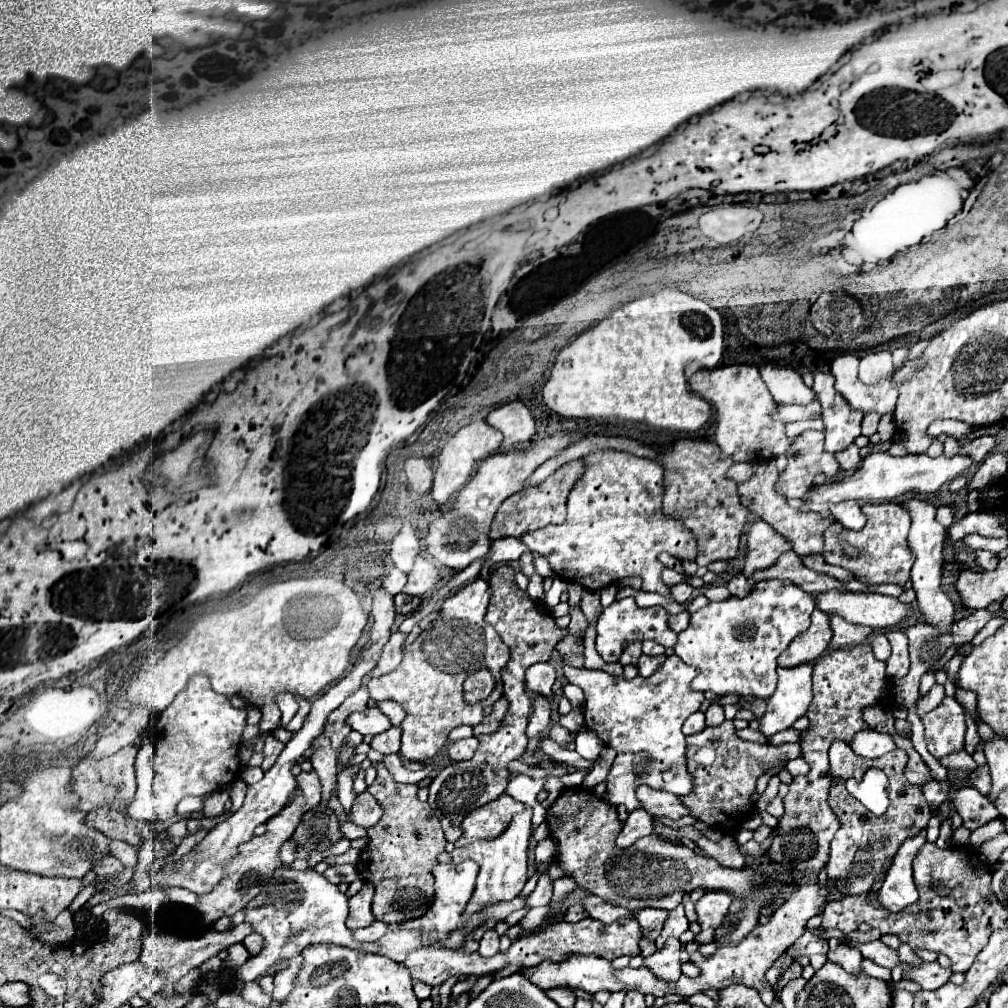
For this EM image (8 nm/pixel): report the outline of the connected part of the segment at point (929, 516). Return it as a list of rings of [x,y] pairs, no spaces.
[[[912,498],[906,504],[906,510],[910,512],[910,518],[912,518],[912,528],[908,534],[908,546],[916,556],[916,562],[912,566],[912,588],[916,592],[916,604],[924,616],[924,622],[928,626],[934,626],[940,634],[944,634],[954,624],[954,604],[950,602],[950,598],[940,588],[942,544],[944,544],[946,530],[936,522],[936,518],[934,518],[936,508],[932,504],[918,500],[918,498]]]

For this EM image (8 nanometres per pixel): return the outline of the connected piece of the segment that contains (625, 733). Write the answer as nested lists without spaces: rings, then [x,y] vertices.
[[[676,654],[668,656],[664,660],[664,664],[648,678],[636,676],[634,680],[624,680],[622,676],[610,676],[608,672],[602,670],[586,670],[586,668],[574,668],[568,664],[564,665],[564,676],[571,684],[582,686],[584,688],[584,696],[586,696],[586,712],[584,712],[584,720],[586,726],[598,734],[598,738],[614,748],[616,760],[612,764],[612,770],[606,778],[606,786],[608,786],[608,802],[612,806],[620,806],[624,804],[628,812],[640,808],[640,802],[636,798],[636,788],[640,784],[650,786],[654,790],[666,790],[670,794],[676,796],[686,796],[690,794],[692,786],[694,786],[694,776],[688,772],[686,766],[686,736],[682,734],[682,724],[684,720],[696,712],[704,700],[702,692],[694,692],[690,690],[690,680],[698,674],[698,670],[694,670],[694,666],[684,664]]]

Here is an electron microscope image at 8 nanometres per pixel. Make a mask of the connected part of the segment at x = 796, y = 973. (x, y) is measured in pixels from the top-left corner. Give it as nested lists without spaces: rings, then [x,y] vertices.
[[[793,961],[790,967],[785,971],[783,976],[780,978],[780,982],[778,982],[778,986],[776,986],[776,992],[787,984],[790,980],[794,978],[798,978],[802,974],[803,967],[799,965],[796,961]]]

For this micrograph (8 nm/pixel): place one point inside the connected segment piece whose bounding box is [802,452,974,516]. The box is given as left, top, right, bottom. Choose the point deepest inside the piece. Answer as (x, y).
(880, 477)

